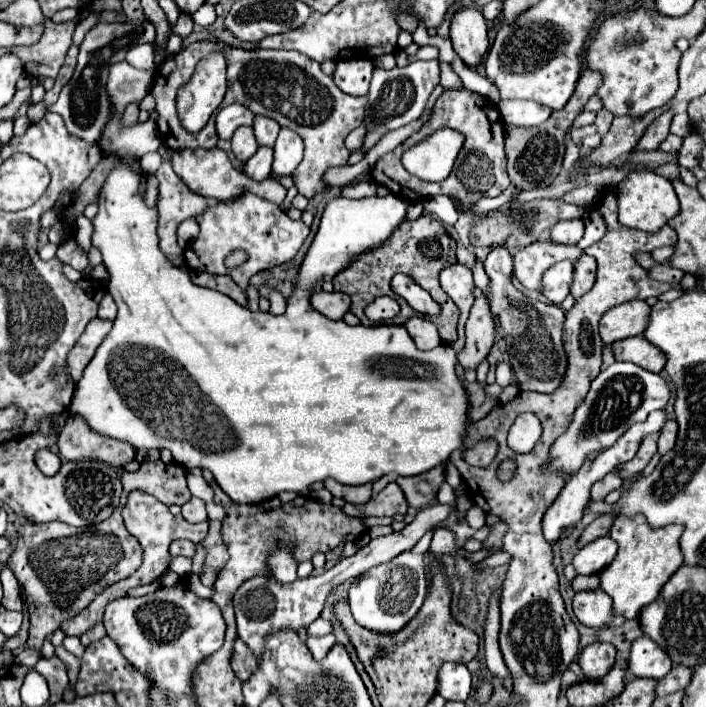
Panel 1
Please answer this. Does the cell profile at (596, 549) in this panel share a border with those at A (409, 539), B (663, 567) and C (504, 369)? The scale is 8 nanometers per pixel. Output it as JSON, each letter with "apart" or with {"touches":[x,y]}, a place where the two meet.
{"A":"apart","B":{"touches":[614,556]},"C":"apart"}

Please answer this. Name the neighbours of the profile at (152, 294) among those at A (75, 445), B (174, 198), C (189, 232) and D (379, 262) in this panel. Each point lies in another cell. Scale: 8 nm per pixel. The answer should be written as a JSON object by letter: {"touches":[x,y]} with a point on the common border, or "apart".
{"A":{"touches":[102,434]},"B":{"touches":[159,241]},"C":"apart","D":{"touches":[370,248]}}

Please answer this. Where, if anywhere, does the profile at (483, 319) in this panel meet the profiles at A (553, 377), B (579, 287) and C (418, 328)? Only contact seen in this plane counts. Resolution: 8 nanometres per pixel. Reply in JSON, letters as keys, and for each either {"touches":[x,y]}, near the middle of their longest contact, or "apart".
{"A":{"touches":[489,304]},"B":"apart","C":"apart"}

